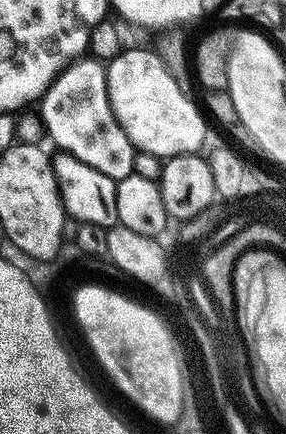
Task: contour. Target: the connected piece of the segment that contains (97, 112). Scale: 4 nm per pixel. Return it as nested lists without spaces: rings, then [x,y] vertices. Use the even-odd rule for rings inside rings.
[[[90,56],[72,62],[42,95],[41,106],[42,122],[59,151],[84,160],[84,164],[96,168],[96,172],[104,172],[104,176],[115,182],[134,173],[136,151],[112,112],[103,63]]]

